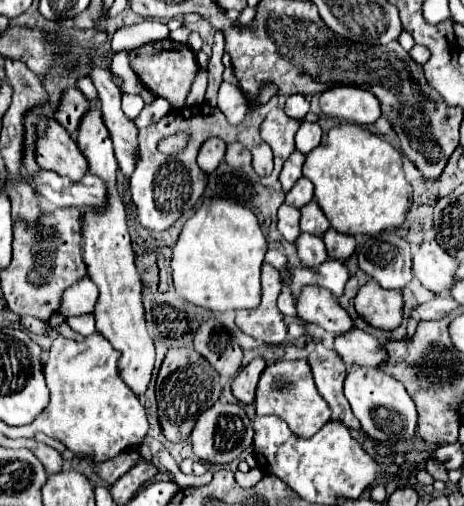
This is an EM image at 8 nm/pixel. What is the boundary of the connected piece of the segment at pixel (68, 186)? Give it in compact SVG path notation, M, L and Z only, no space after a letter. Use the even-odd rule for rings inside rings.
M38 170L36 174L26 174L26 180L30 180L34 190L38 190L38 197L44 200L41 203L44 212L66 206L76 206L80 210L90 206L102 208L102 204L106 204L104 182L92 174L86 174L78 182L70 182L70 178L60 178L60 174L52 170Z

